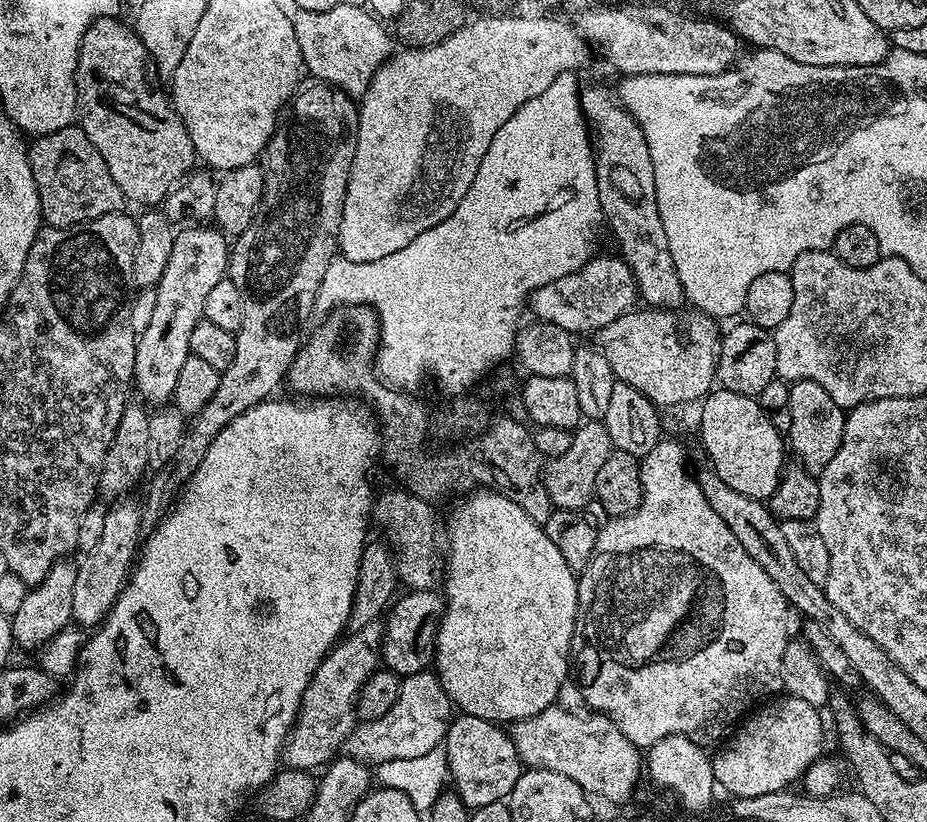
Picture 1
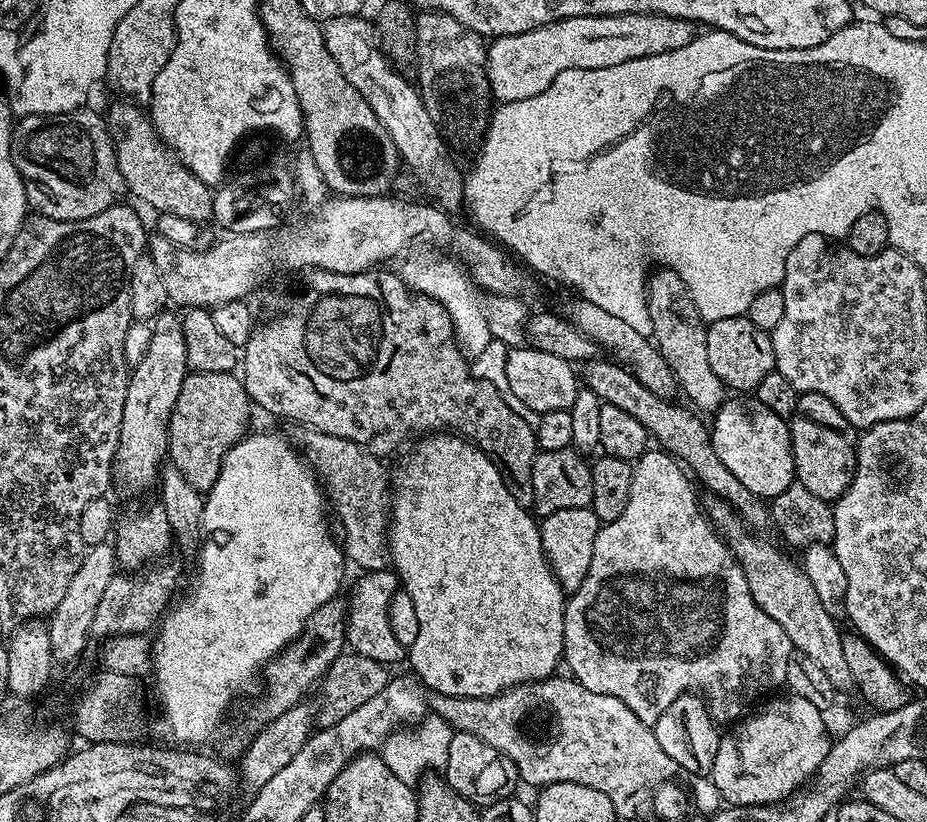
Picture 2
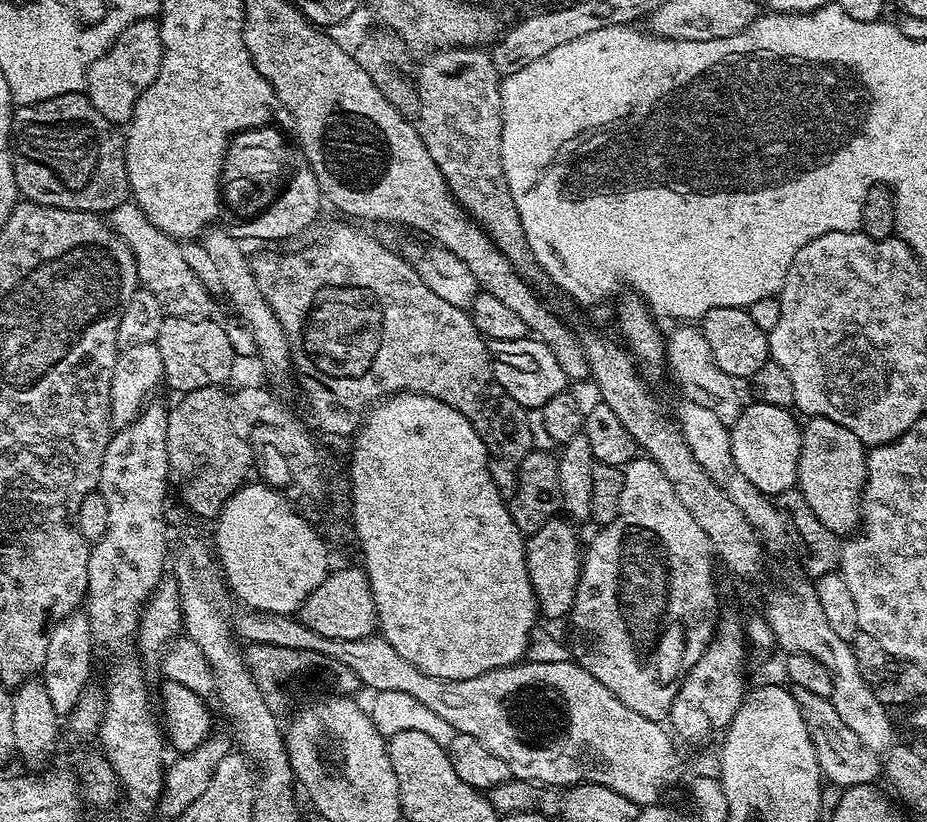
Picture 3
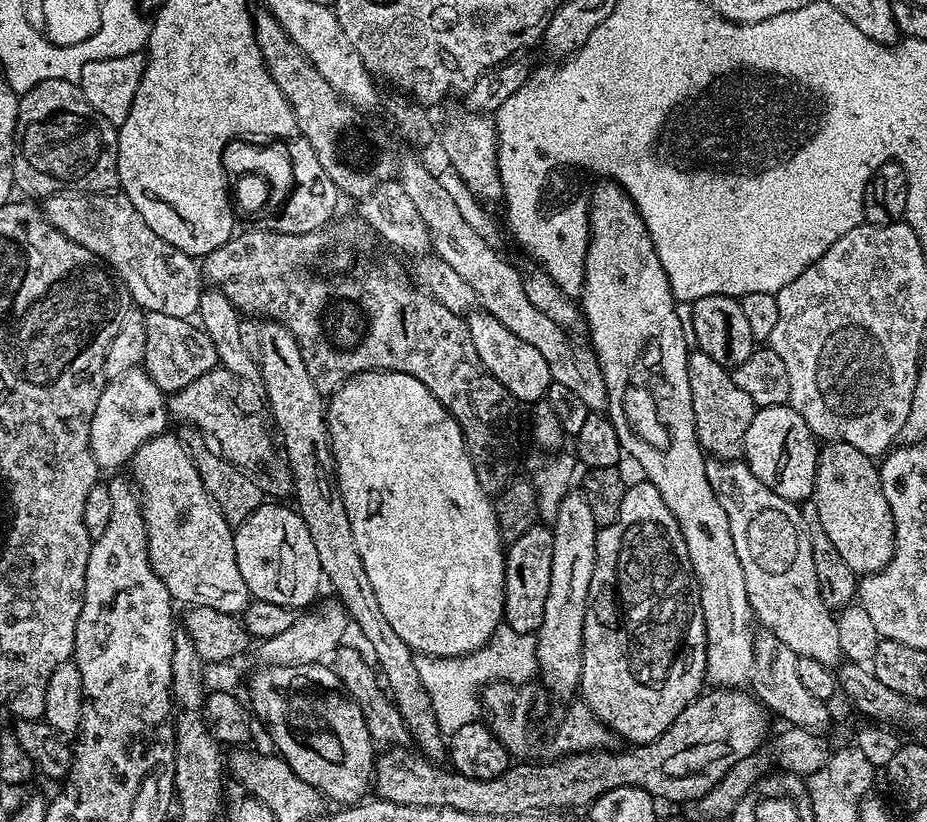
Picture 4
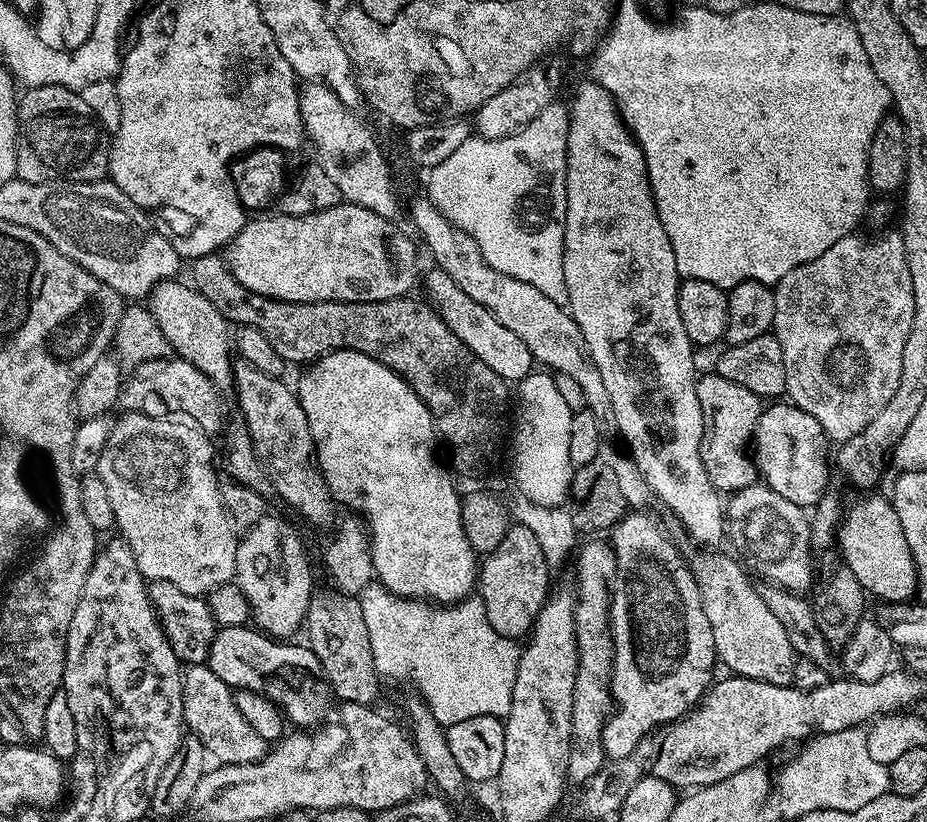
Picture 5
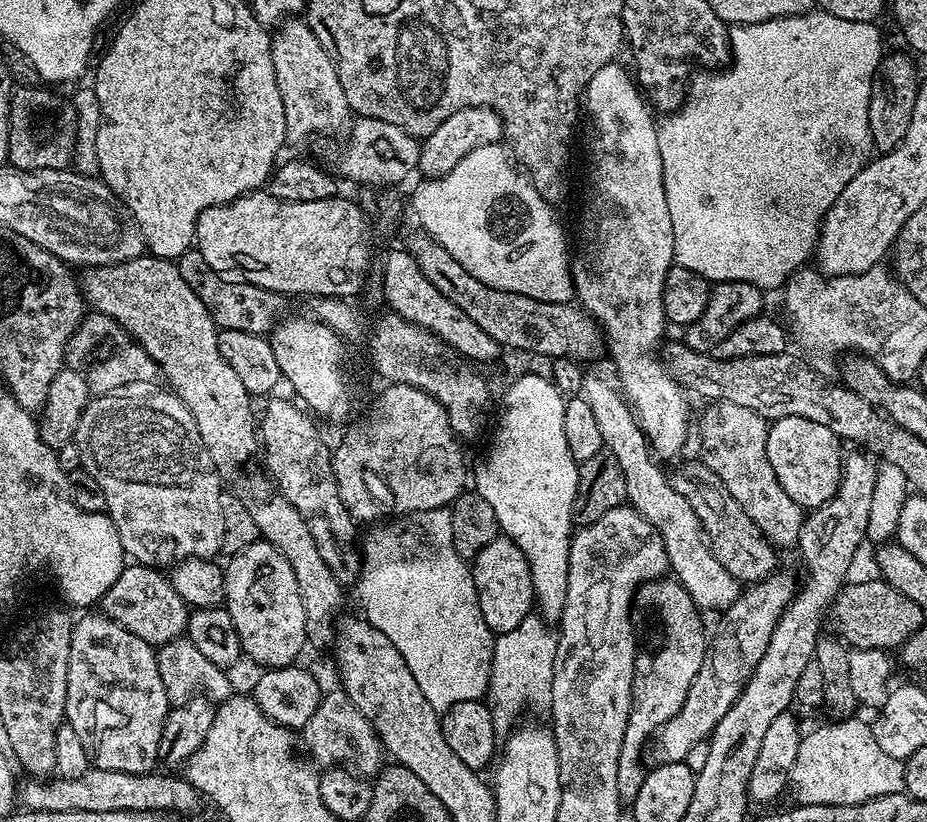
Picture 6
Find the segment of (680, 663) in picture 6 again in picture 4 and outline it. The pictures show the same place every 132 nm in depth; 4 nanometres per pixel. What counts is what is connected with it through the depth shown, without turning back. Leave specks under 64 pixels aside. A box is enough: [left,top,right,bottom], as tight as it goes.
[578,479,696,746]

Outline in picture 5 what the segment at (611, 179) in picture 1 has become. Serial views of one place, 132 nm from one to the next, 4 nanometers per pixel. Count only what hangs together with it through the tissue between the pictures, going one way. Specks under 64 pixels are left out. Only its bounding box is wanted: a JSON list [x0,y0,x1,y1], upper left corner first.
[696,374,762,494]

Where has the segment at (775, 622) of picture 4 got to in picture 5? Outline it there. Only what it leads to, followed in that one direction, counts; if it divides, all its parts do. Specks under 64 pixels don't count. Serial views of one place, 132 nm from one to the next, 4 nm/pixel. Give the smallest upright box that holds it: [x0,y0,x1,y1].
[726,482,812,594]

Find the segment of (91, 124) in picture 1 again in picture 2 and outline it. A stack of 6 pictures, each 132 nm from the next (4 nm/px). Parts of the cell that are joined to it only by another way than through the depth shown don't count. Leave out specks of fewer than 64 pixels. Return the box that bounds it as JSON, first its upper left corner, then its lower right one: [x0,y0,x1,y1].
[106,102,214,224]

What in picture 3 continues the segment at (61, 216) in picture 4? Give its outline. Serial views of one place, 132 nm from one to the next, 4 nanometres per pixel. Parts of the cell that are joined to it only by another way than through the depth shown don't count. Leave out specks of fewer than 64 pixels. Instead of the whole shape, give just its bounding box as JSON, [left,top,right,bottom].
[107,202,212,317]

